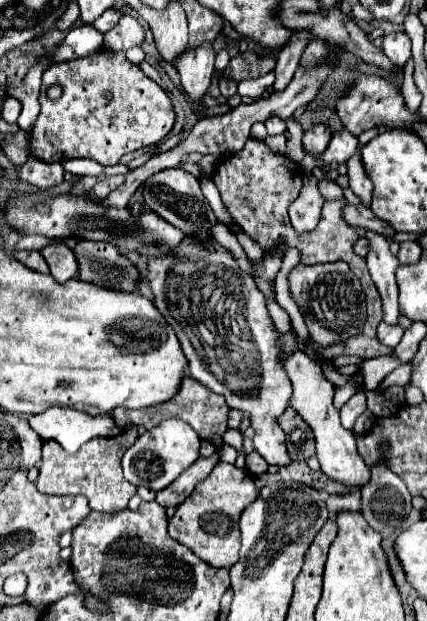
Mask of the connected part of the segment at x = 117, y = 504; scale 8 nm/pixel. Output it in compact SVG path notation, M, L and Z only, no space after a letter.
M127 428L115 438L93 438L87 444L83 444L75 454L69 454L57 444L55 440L47 440L43 444L43 462L39 468L37 478L37 490L43 494L53 496L73 496L83 494L89 500L89 508L105 514L115 514L127 508L131 496L137 492L133 484L129 484L123 478L121 472L121 456L125 454L125 448L133 446L133 442L139 438L137 428Z

